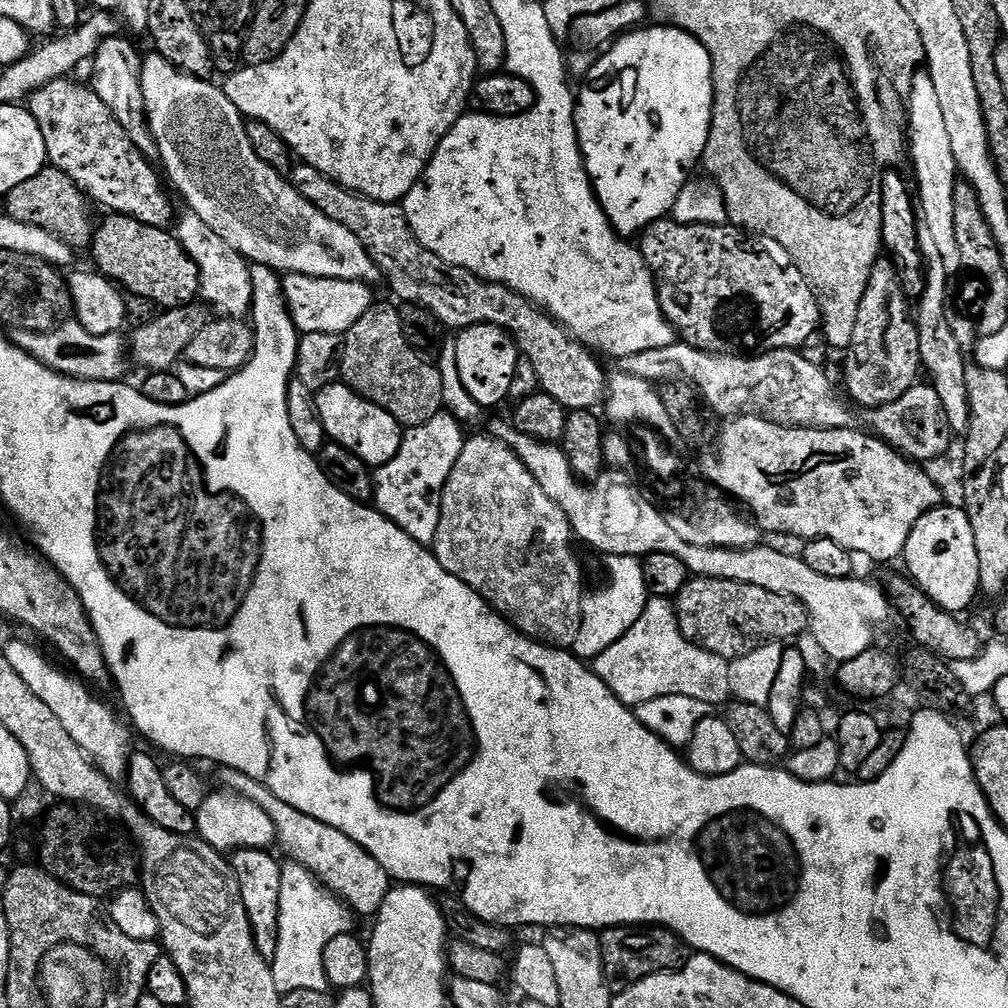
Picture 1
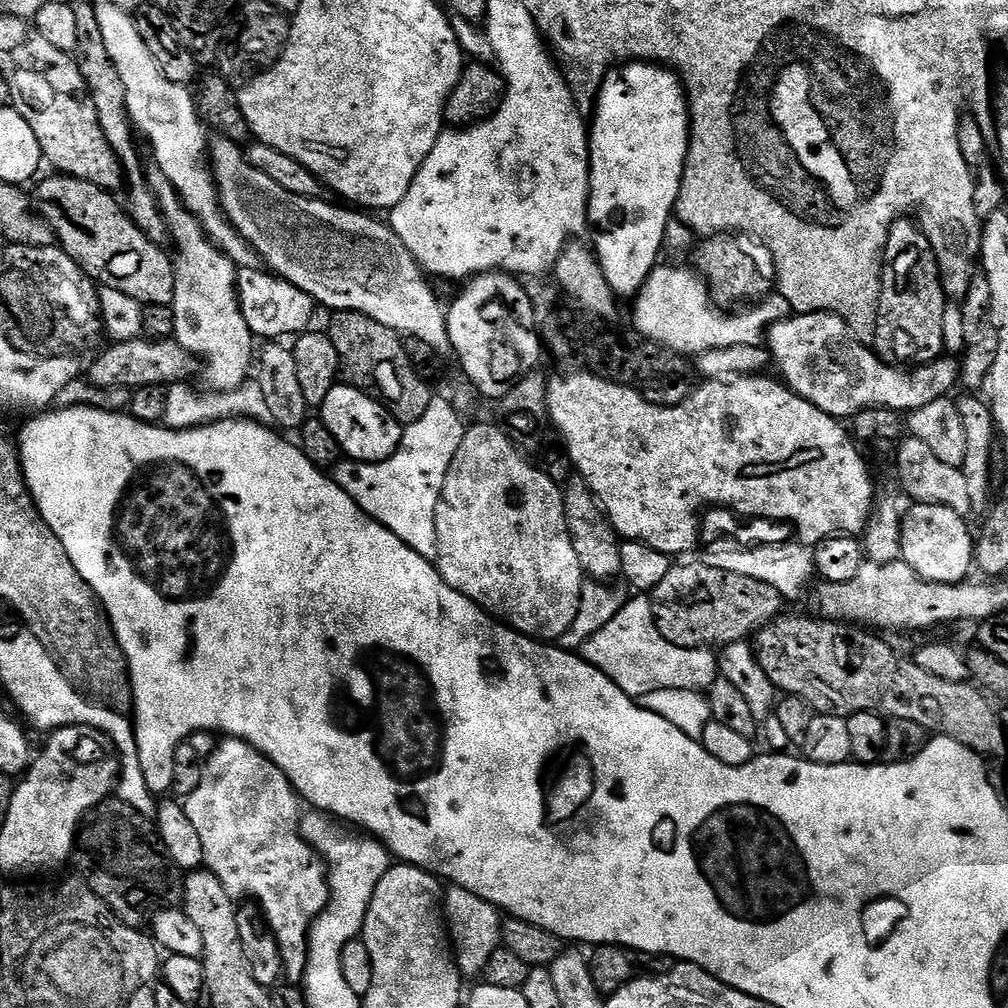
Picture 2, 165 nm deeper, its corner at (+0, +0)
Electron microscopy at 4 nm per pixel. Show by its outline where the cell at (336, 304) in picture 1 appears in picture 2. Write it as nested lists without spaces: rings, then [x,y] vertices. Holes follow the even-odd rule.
[[[259,267],[240,268],[237,289],[240,310],[253,337],[262,338],[261,340],[280,340],[284,338],[282,336],[302,334],[311,327],[310,322],[316,310],[315,300],[304,291],[298,290],[288,280]]]

